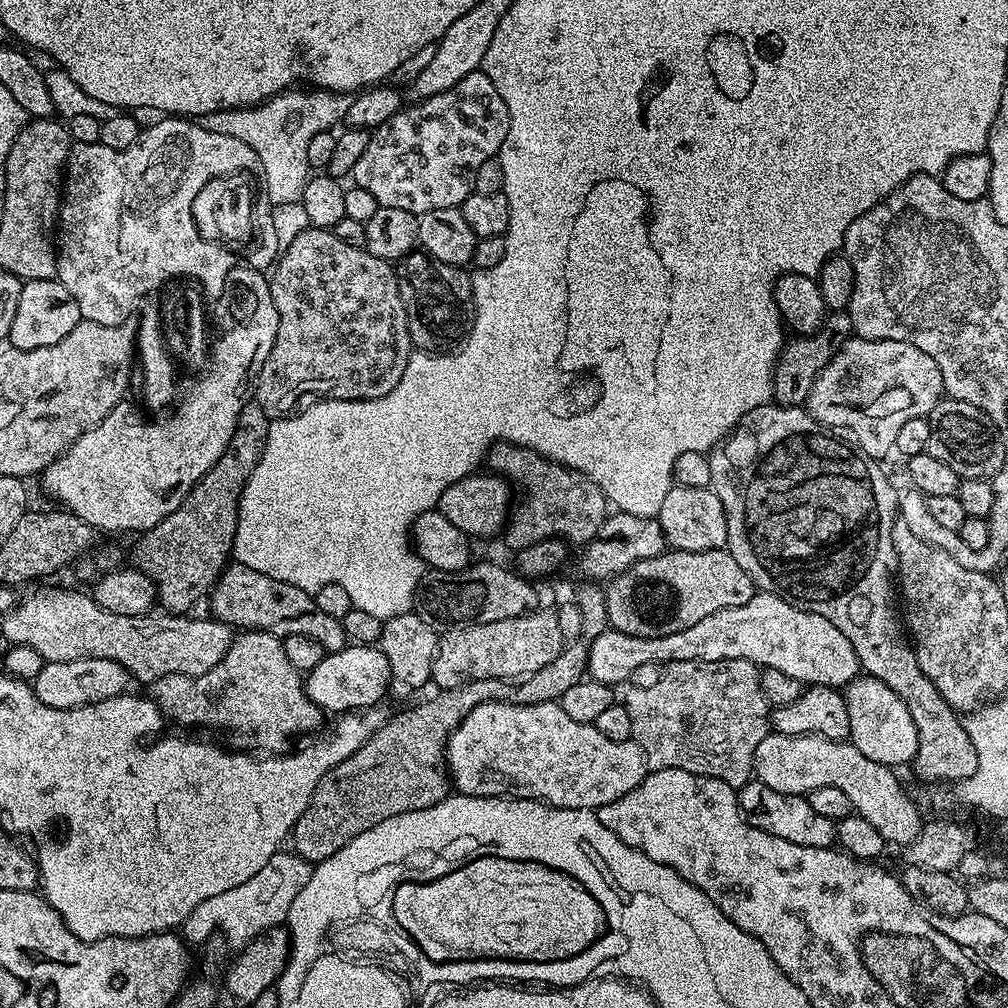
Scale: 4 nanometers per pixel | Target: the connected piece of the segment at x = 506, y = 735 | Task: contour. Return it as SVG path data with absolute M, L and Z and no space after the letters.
M493 702L491 704L479 704L466 714L466 718L454 730L454 734L448 739L448 755L446 763L450 773L451 783L455 791L461 796L504 796L507 794L512 798L522 800L535 800L541 804L546 804L550 808L586 808L595 810L606 806L606 802L614 802L622 798L622 794L630 794L634 786L638 786L645 780L650 771L648 759L642 750L642 746L635 740L628 739L622 742L612 742L597 730L595 724L583 724L574 722L574 718L566 715L566 710L562 710L559 702L542 702L541 704L509 704L507 702Z

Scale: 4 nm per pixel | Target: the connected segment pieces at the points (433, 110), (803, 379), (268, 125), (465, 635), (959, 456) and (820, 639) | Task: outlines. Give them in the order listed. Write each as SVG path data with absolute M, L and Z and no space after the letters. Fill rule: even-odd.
M477 70L466 74L458 86L411 106L413 108L401 107L394 118L371 129L370 142L350 174L351 183L362 190L370 190L381 208L394 206L394 210L410 210L417 218L430 210L459 208L473 192L474 174L478 174L482 162L493 159L506 142L506 134L512 128L512 116L506 110L506 102L502 102L502 94L494 90L494 82L490 82L488 75Z
M847 311L832 312L815 336L796 336L780 349L776 369L772 371L772 400L781 408L799 408L807 401L818 374L832 361L832 356L853 335L852 319Z
M289 90L271 96L263 104L256 104L252 108L220 108L214 114L199 117L198 123L202 130L214 130L214 134L230 134L230 138L238 138L238 142L246 142L254 154L258 154L258 162L262 162L264 171L264 186L268 189L268 200L274 206L280 204L299 205L302 190L306 186L310 169L306 162L306 154L310 151L310 138L314 134L322 134L335 129L336 123L343 121L348 114L348 107L352 96L342 92L329 92L327 90L304 90L296 92Z
M555 611L525 612L518 618L502 622L475 624L473 628L454 628L439 637L431 683L437 689L462 686L465 680L517 681L542 670L560 656L566 641L558 630Z
M942 398L927 415L930 422L930 442L928 453L938 462L946 462L950 470L954 470L966 480L987 480L1002 466L1006 459L1004 452L1004 436L1001 425L990 422L978 406L970 406L970 402Z
M757 591L755 596L750 598L750 602L745 602L742 606L730 606L730 610L718 610L718 614L710 614L707 618L702 618L702 622L694 622L694 626L686 626L686 630L678 630L678 634L666 634L662 638L634 638L634 634L622 634L615 630L603 632L597 640L591 641L587 645L588 649L588 671L587 675L591 679L619 686L620 683L631 681L634 670L638 670L638 666L646 664L659 664L667 666L672 662L722 662L723 660L748 660L750 663L759 666L761 669L773 668L774 670L782 670L782 674L790 674L790 678L798 678L805 686L809 684L825 684L831 688L843 689L851 680L855 680L861 675L862 669L858 662L858 654L854 654L854 646L850 646L850 638L846 638L846 634L842 634L842 630L838 630L838 626L834 626L834 622L830 622L826 618L822 618L822 614L814 614L802 610L798 606L794 606L790 602L786 602L780 596L775 596L773 592Z

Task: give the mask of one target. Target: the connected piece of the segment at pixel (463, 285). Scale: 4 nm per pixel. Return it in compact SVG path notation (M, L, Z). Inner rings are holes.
M423 250L409 252L395 261L394 267L398 290L402 294L402 306L406 310L410 326L413 349L424 354L436 354L441 350L451 349L472 327L476 303L472 293L471 275L464 268L438 262Z

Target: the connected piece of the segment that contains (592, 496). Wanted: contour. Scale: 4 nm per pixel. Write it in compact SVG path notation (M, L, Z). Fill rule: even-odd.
M493 444L488 449L486 464L495 475L503 476L513 485L520 484L524 497L515 501L502 539L519 550L534 542L561 539L569 545L590 543L610 515L608 499L586 474L555 464L529 448L517 444ZM516 483L516 484L515 484Z

